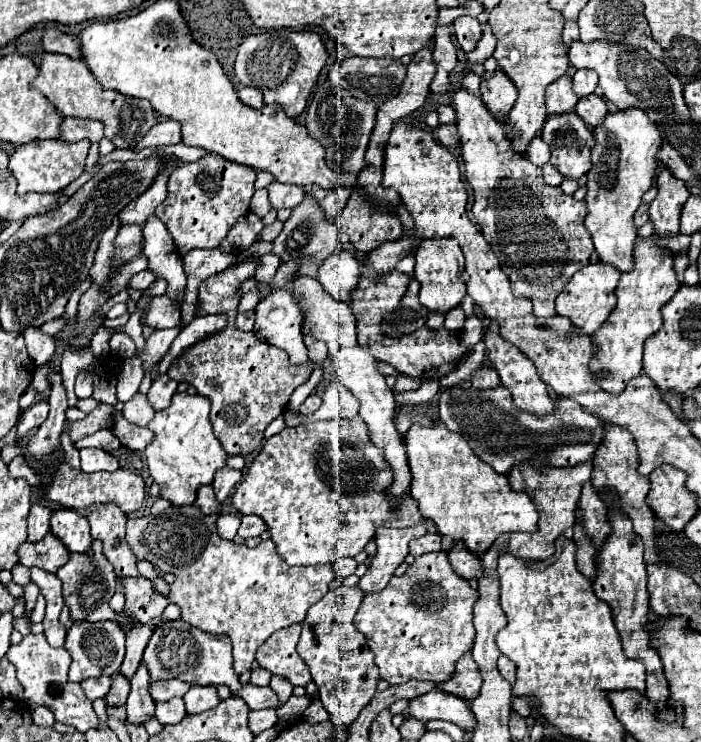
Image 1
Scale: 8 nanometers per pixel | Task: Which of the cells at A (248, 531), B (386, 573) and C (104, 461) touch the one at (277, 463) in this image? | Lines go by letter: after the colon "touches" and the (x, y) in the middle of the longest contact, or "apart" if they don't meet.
A: touches (258, 516)
B: touches (416, 523)
C: apart

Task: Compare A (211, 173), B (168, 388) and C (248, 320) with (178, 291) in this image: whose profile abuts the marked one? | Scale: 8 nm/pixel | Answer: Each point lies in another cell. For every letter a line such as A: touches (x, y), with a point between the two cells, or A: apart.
A: touches (169, 233)
B: apart
C: apart

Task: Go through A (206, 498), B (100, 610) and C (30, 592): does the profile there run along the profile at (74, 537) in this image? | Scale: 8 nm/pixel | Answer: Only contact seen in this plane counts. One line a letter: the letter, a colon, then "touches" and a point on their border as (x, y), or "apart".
A: apart
B: touches (83, 552)
C: apart

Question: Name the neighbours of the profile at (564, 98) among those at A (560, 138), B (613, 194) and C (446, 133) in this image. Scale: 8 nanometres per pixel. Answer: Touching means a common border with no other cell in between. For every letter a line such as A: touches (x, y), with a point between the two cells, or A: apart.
A: touches (561, 112)
B: apart
C: apart

